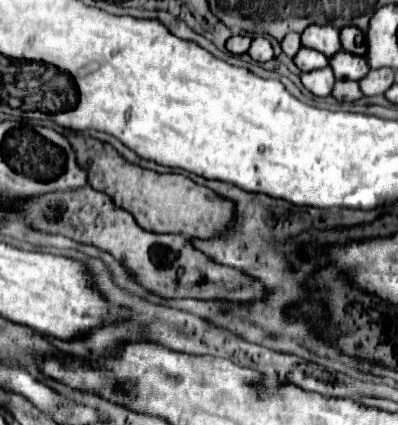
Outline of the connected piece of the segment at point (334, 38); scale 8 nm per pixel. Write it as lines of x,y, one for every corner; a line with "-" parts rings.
308,26
302,32
302,44
306,48
318,50
324,56
332,58
332,54
342,50
342,42
340,42
340,30
336,30
334,26

